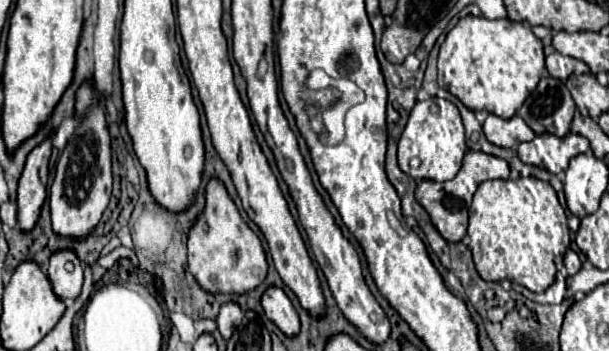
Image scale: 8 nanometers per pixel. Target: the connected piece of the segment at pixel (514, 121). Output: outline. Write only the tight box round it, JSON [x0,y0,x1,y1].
[483,114,535,148]

